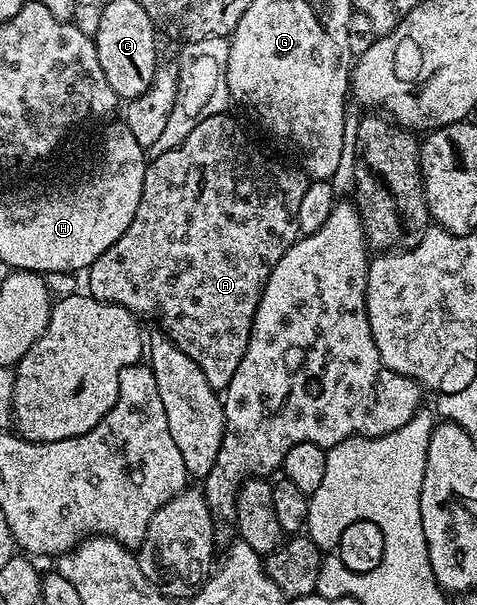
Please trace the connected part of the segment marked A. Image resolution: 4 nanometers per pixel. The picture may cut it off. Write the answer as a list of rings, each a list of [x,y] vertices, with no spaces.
[[[219,114],[204,118],[204,122],[195,124],[187,132],[186,137],[172,150],[164,154],[153,157],[146,165],[144,174],[144,190],[140,190],[140,206],[136,206],[136,215],[132,217],[132,222],[128,222],[128,230],[96,258],[96,262],[88,269],[90,275],[89,295],[98,300],[103,300],[109,304],[118,304],[121,308],[128,309],[129,312],[137,314],[139,317],[150,316],[153,312],[158,312],[158,320],[161,331],[165,332],[174,345],[200,370],[204,370],[204,378],[208,378],[208,386],[215,390],[225,390],[228,382],[232,382],[232,374],[236,374],[236,366],[240,366],[240,358],[244,358],[244,350],[248,346],[248,338],[252,330],[254,315],[258,309],[258,303],[262,297],[264,286],[280,258],[284,258],[286,251],[294,245],[300,233],[298,231],[298,215],[300,214],[300,198],[304,198],[304,190],[308,190],[311,181],[301,167],[289,168],[286,164],[281,164],[278,160],[269,160],[262,156],[258,148],[250,145],[250,140],[246,137],[246,132],[230,116]]]

